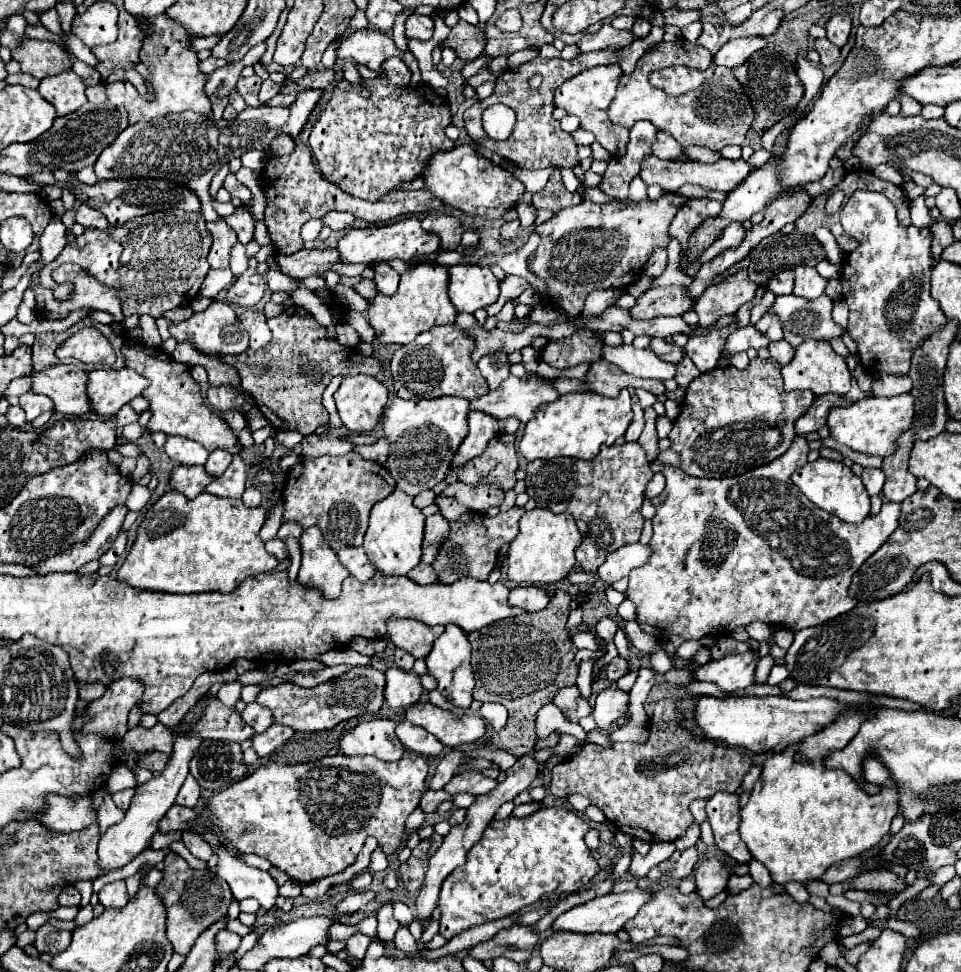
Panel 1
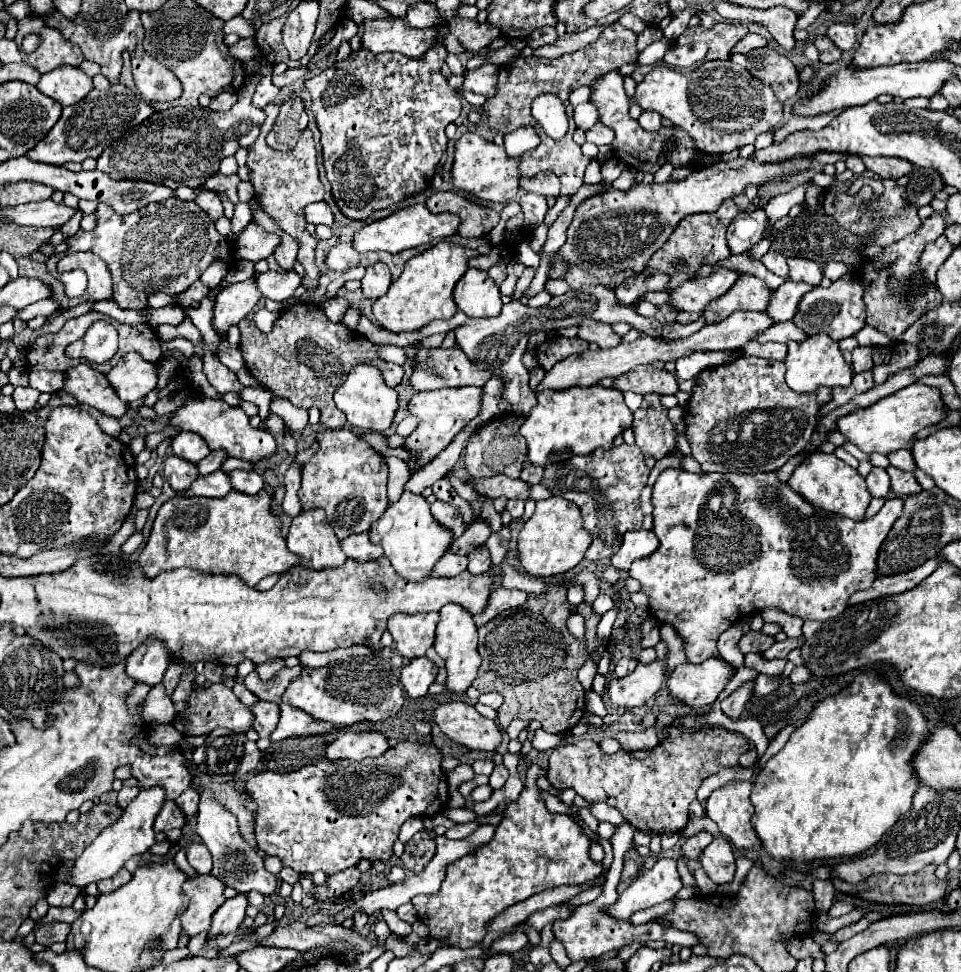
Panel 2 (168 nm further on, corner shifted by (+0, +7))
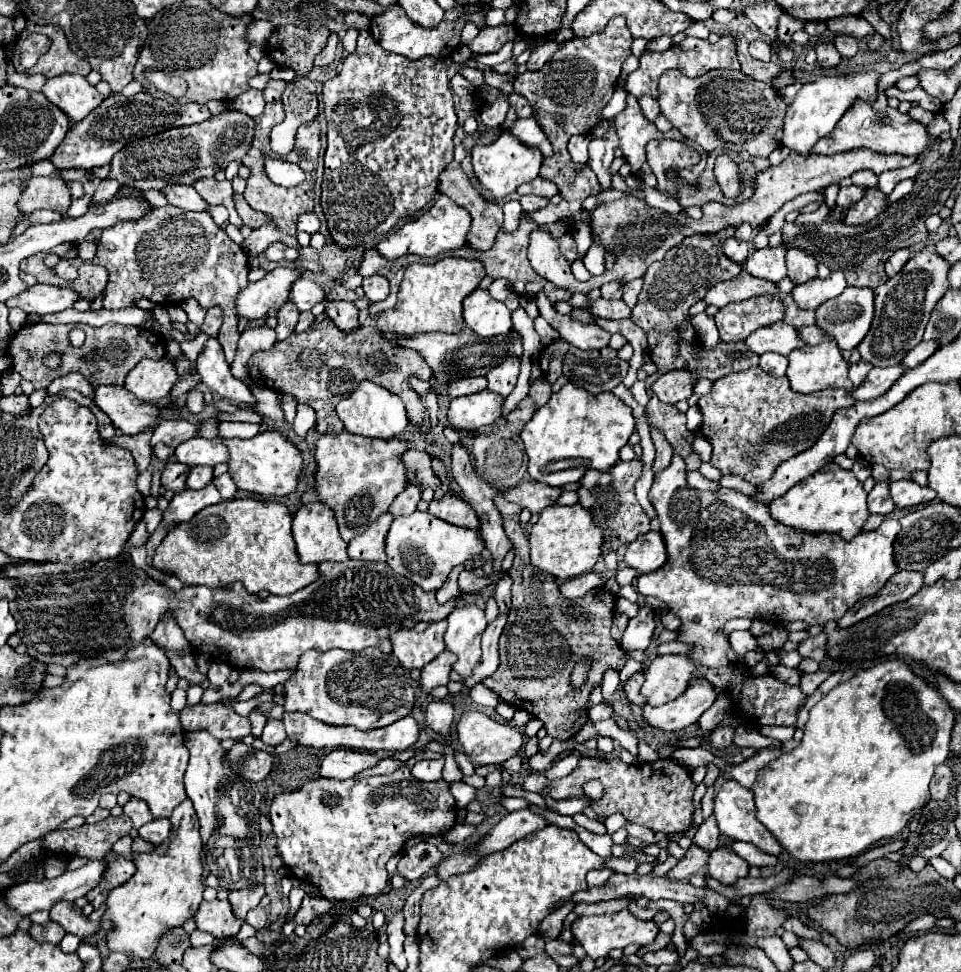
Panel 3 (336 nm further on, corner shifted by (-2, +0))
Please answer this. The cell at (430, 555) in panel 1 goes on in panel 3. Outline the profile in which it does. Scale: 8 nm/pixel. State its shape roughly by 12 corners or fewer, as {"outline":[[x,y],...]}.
{"outline":[[459,495],[429,503],[429,513],[459,525],[479,529],[479,517]]}

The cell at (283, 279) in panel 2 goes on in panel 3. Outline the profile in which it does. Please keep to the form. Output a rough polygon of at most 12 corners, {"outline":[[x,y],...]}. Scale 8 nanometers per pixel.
{"outline":[[299,279],[291,289],[291,301],[301,311],[327,301],[323,285]]}

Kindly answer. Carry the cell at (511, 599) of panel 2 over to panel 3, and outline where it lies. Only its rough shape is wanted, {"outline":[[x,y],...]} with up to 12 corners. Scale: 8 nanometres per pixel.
{"outline":[[499,615],[483,631],[483,655],[467,689],[483,683],[499,667],[499,635],[507,617]]}

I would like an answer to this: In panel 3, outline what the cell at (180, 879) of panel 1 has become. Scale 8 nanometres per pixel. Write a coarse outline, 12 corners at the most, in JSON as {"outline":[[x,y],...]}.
{"outline":[[203,901],[197,929],[215,939],[235,937],[243,925],[229,901]]}

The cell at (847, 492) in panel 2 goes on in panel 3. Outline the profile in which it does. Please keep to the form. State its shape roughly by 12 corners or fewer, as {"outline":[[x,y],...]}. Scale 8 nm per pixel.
{"outline":[[827,463],[767,507],[809,535],[851,541],[869,517],[853,471]]}

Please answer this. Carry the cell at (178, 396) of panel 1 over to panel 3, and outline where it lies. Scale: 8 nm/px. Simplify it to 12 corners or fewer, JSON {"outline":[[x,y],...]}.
{"outline":[[279,431],[227,439],[229,475],[265,499],[291,495],[303,455]]}

